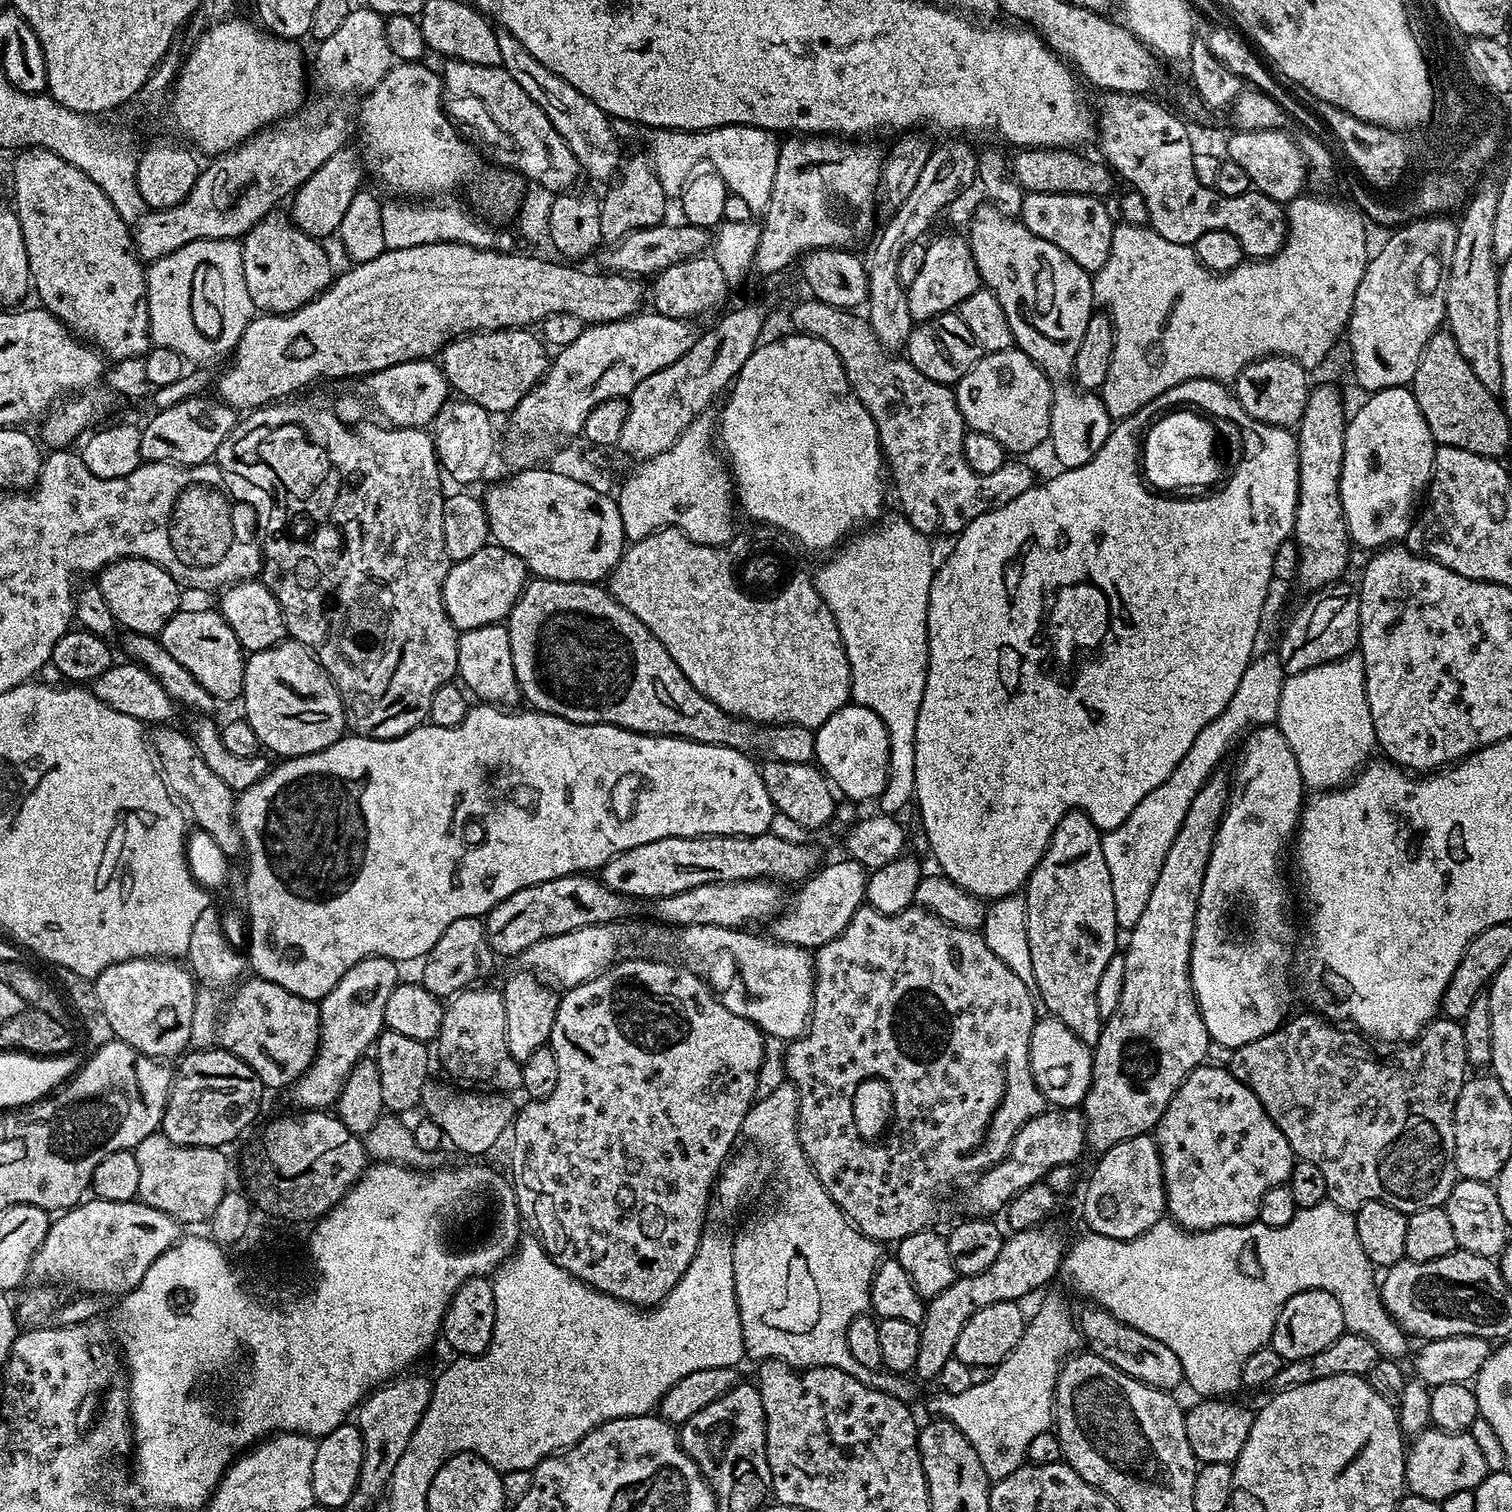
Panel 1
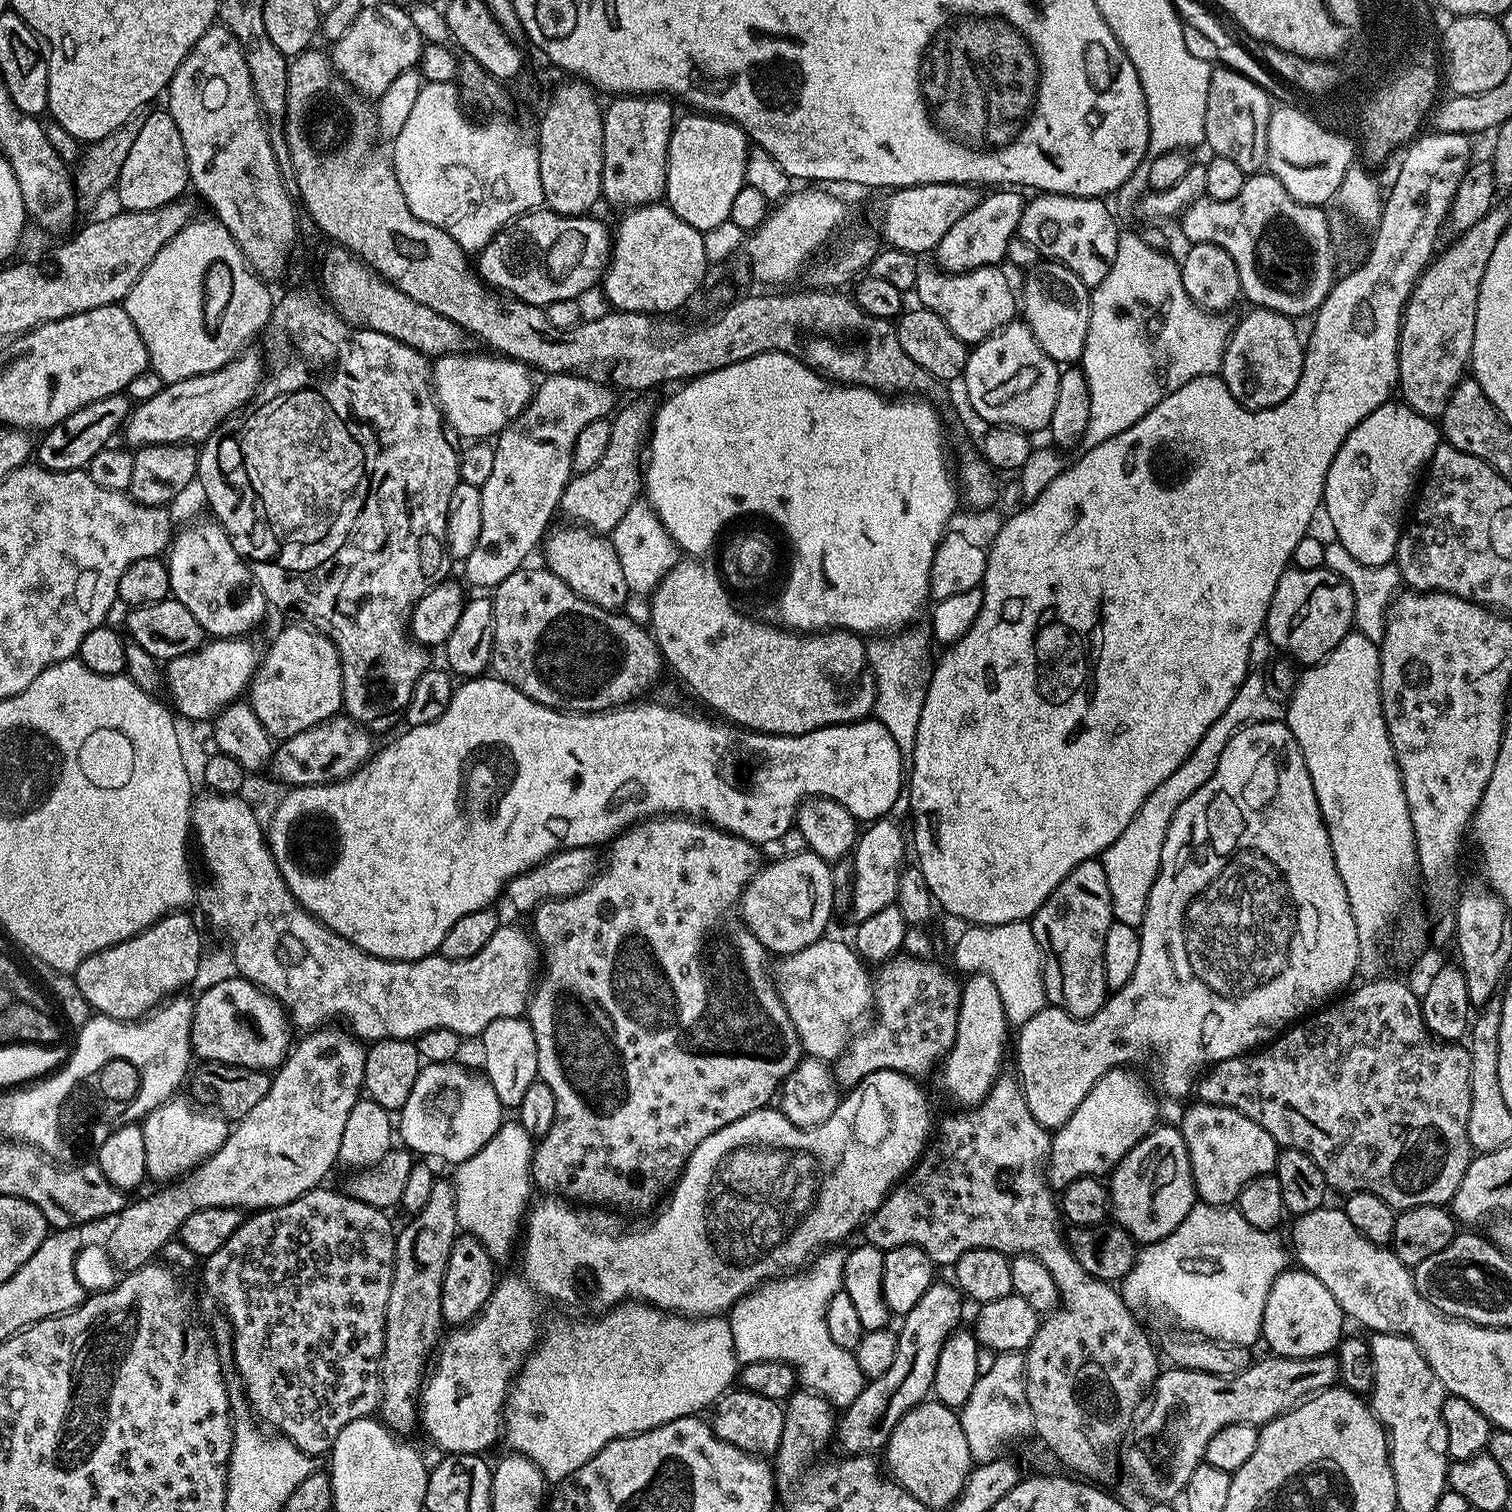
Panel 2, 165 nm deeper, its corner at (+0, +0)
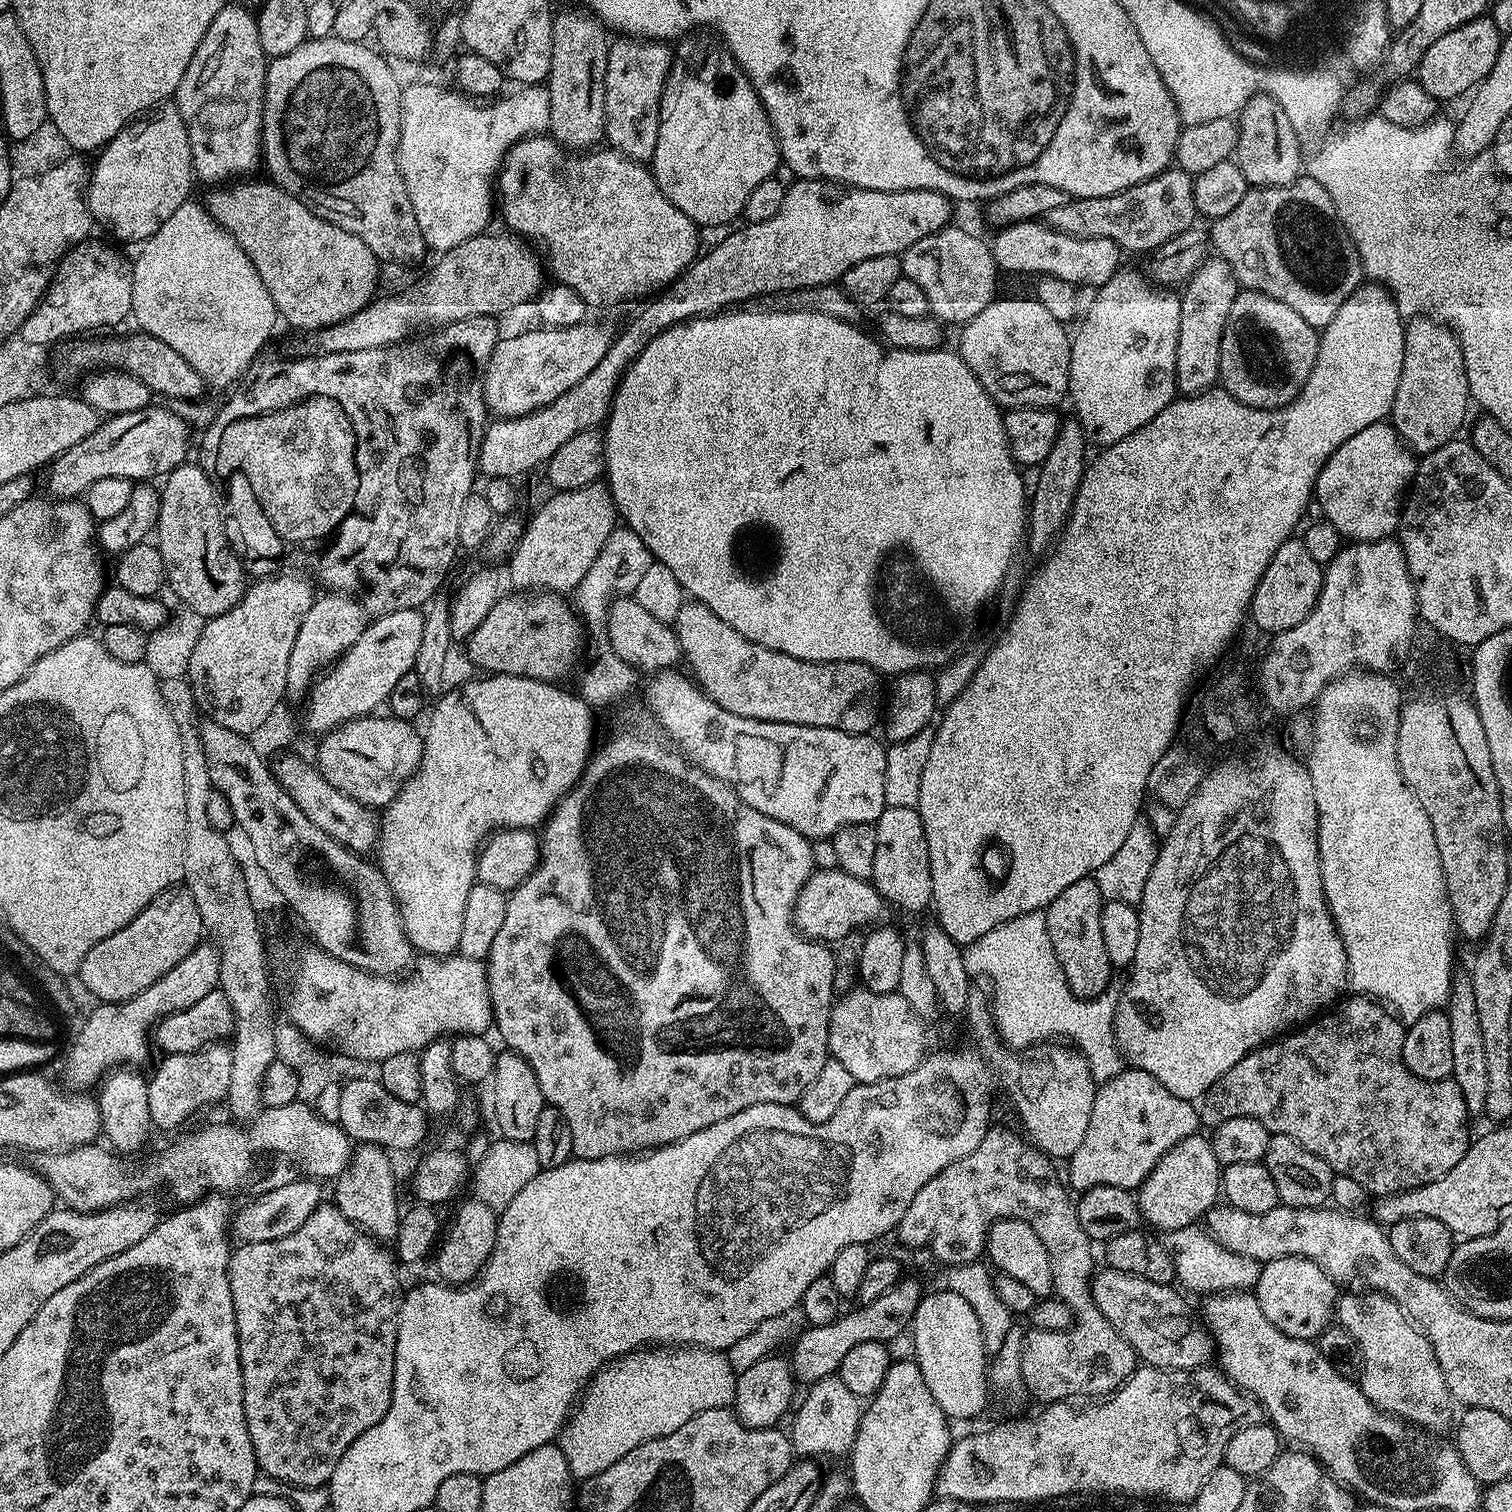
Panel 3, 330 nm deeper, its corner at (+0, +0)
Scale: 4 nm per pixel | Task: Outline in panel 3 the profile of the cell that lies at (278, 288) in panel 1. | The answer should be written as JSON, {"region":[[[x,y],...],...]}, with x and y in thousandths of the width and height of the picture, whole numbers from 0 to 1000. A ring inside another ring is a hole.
{"region":[[[152,1],[149,5],[144,7],[142,15],[139,15],[139,20],[136,20],[136,22],[134,25],[134,28],[131,30],[131,33],[128,36],[126,44],[123,46],[123,49],[120,49],[120,54],[118,56],[115,62],[116,72],[120,75],[122,83],[124,85],[124,91],[126,91],[126,97],[127,97],[127,110],[130,120],[136,119],[138,123],[143,123],[146,120],[153,120],[154,118],[166,117],[169,114],[167,113],[169,110],[173,110],[173,99],[175,97],[175,55],[177,51],[178,42],[179,38],[175,35],[173,25],[171,22],[169,11],[159,1]]]}

